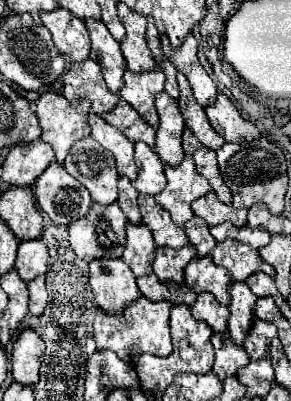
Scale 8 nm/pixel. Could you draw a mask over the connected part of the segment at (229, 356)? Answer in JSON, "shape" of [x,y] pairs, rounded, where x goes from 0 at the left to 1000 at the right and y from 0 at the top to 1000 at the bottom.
{"shape":[[[732,833],[725,858],[732,858],[732,873],[739,873],[732,928],[753,938],[759,953],[787,938],[814,938],[814,923],[849,913],[849,903],[856,903],[849,878],[835,868],[808,863],[794,853],[787,833]]]}

